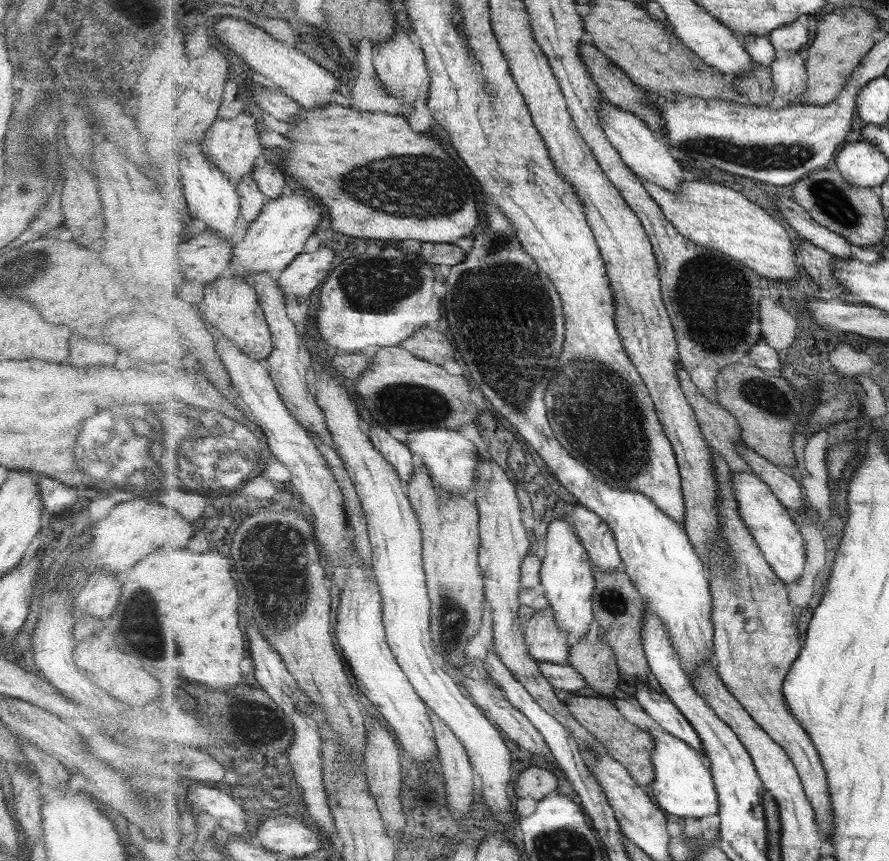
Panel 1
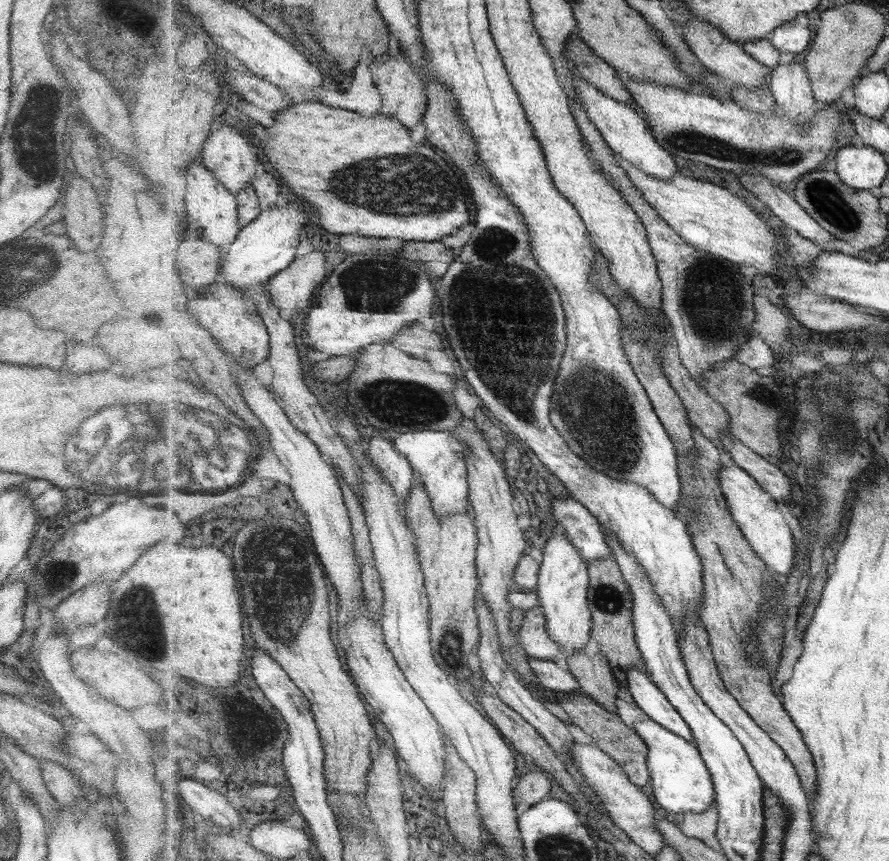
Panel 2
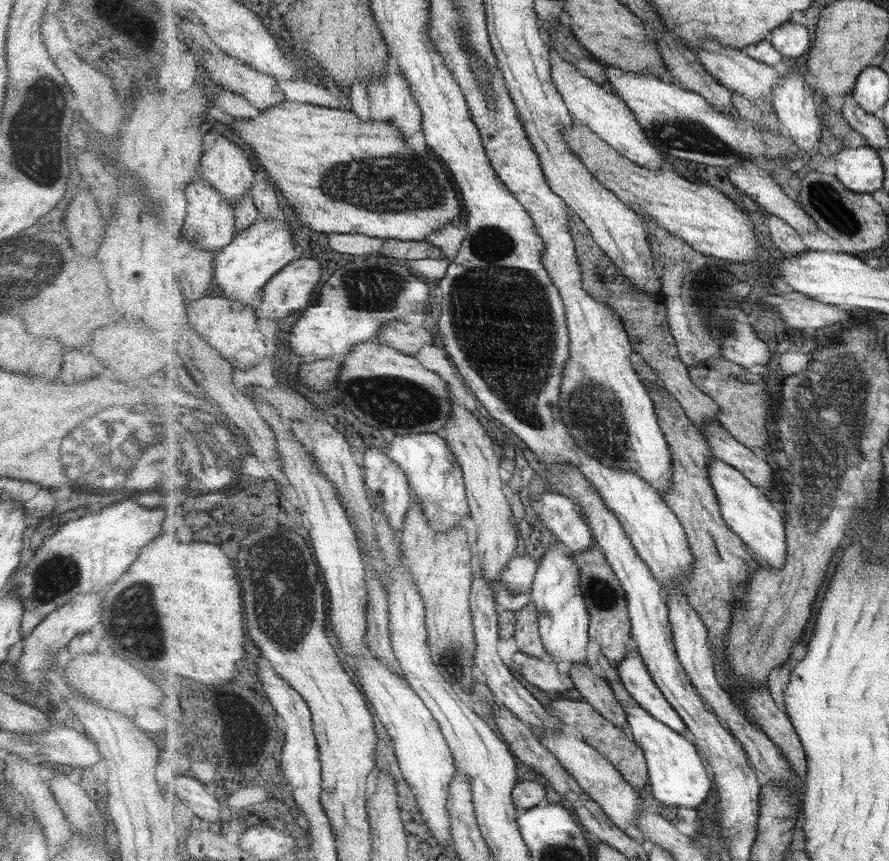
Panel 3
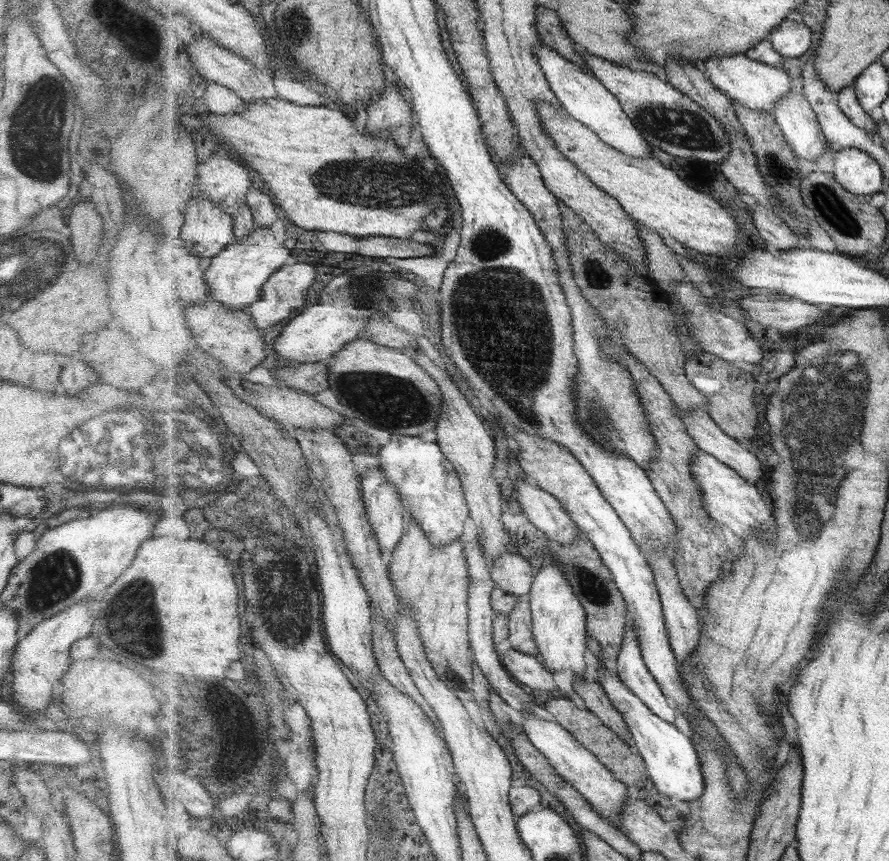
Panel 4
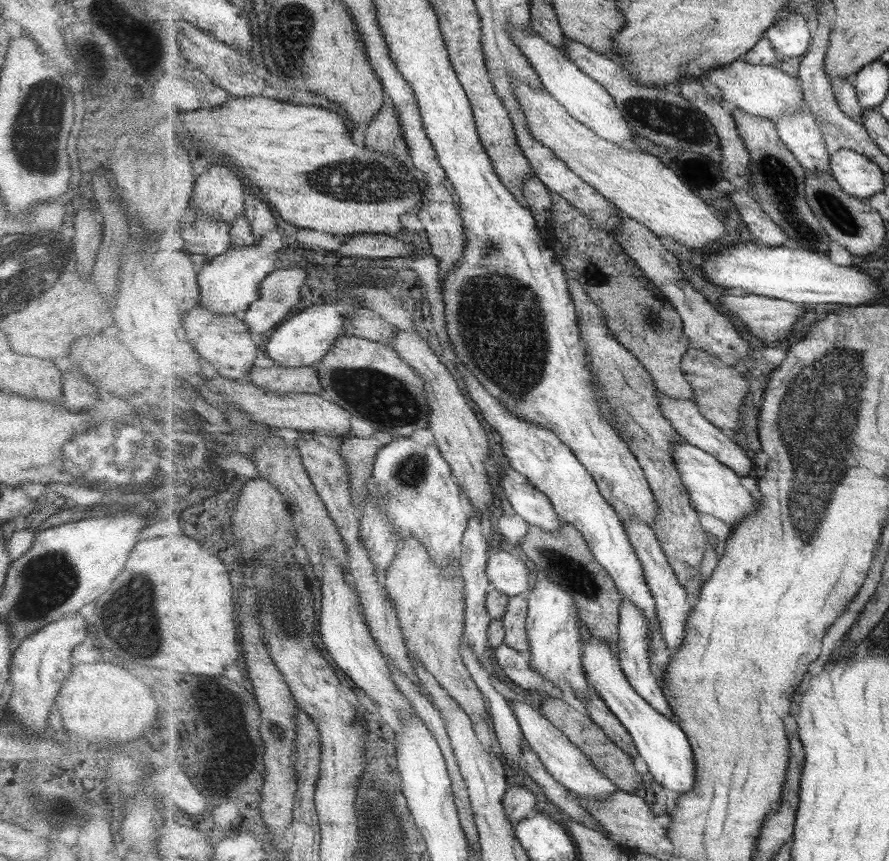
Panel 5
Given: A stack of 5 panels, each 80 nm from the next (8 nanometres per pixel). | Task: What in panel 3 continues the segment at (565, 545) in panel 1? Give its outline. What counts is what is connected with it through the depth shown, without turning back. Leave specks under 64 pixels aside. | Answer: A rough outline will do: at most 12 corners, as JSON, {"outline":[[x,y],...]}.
{"outline":[[556,542],[531,592],[548,659],[587,660],[581,573]]}

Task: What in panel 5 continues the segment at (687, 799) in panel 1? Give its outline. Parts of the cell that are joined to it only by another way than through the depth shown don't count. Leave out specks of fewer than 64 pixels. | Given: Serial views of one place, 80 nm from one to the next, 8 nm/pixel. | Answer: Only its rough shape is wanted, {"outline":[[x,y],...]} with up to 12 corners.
{"outline":[[591,633],[591,686],[631,733],[652,777],[679,794],[696,781],[682,726],[635,690],[618,652]]}

